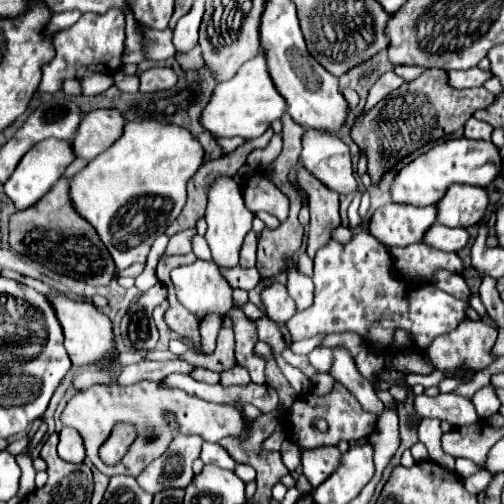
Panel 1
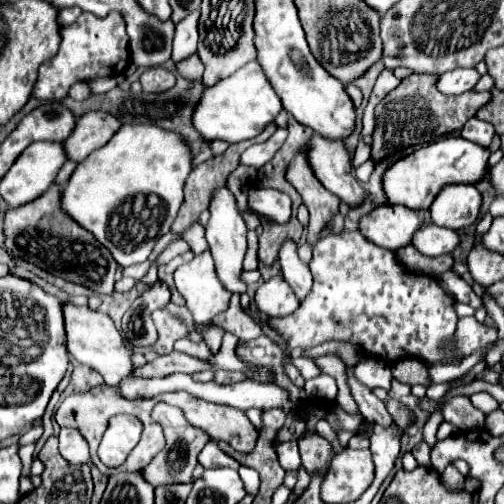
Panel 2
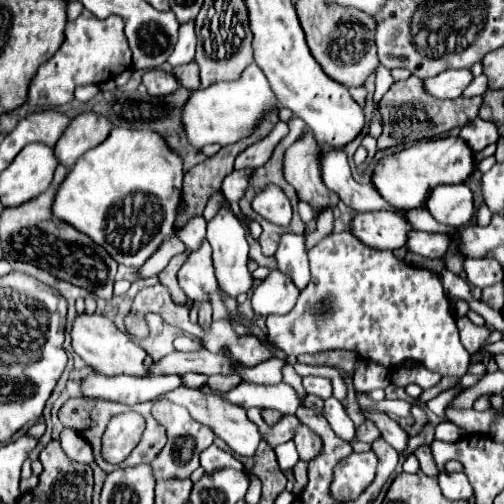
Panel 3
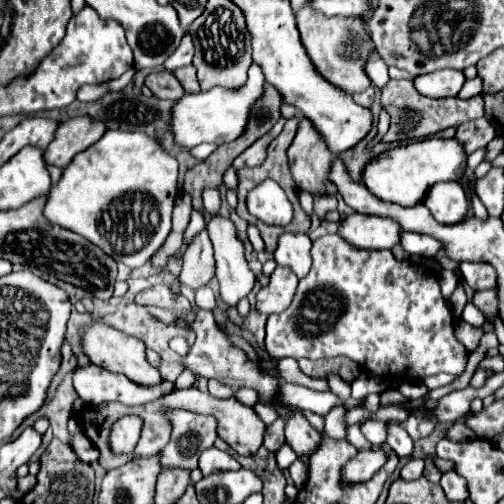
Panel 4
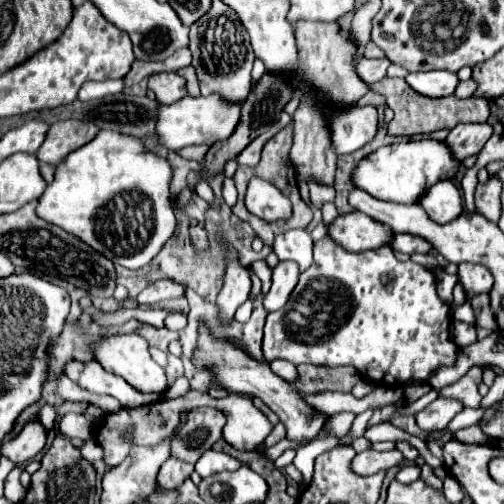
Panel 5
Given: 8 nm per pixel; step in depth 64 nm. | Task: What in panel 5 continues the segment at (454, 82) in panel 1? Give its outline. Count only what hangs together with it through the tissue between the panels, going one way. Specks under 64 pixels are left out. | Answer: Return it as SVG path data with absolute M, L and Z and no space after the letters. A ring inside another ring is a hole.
M436 70L436 72L416 72L408 74L406 82L420 94L430 98L444 98L454 94L458 86L458 76L448 70Z

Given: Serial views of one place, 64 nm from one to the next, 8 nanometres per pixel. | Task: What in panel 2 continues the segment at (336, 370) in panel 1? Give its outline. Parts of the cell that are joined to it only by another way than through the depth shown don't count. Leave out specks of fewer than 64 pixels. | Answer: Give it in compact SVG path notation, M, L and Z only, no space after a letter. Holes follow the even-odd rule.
M346 366L346 376L348 376L348 386L350 386L350 392L352 392L352 398L356 400L362 416L364 416L370 424L390 426L390 424L392 424L392 416L388 414L384 402L378 400L368 386L360 384L360 382L356 380L352 368L348 368L348 366Z

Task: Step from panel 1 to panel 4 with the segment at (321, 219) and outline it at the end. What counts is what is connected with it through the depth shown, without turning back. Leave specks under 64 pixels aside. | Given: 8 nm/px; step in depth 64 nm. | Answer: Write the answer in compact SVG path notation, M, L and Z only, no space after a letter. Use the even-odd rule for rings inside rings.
M302 118L296 138L288 148L288 164L292 180L296 182L298 190L304 190L312 196L314 194L336 196L336 188L328 180L334 158L336 156L326 148L324 140L320 140L318 132L312 128L312 122Z

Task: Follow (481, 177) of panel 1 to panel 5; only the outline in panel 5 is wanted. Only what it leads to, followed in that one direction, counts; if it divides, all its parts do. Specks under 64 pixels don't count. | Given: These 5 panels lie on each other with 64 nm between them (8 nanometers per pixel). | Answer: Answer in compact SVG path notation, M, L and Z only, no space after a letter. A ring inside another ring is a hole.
M422 138L412 142L390 144L378 148L374 154L366 156L354 170L354 184L378 200L398 202L398 204L416 204L420 196L436 182L450 180L456 176L460 162L452 156L452 150L438 140Z

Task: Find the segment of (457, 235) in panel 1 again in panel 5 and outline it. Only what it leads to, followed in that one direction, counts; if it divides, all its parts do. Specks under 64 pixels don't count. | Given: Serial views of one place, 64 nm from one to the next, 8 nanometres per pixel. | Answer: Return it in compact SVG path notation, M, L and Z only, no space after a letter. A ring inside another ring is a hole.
M396 234L392 238L392 244L390 244L394 250L400 250L400 252L406 252L406 254L428 254L432 252L432 244L420 236L412 236L412 234Z

